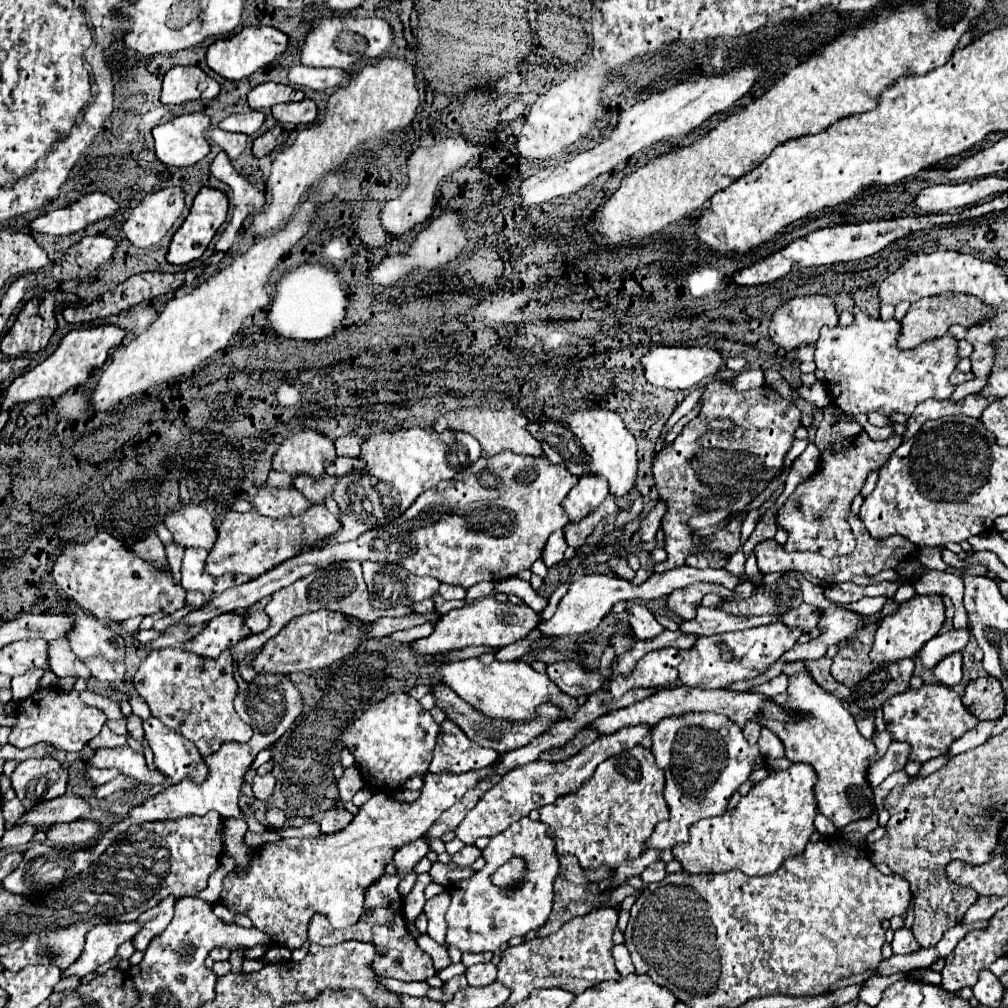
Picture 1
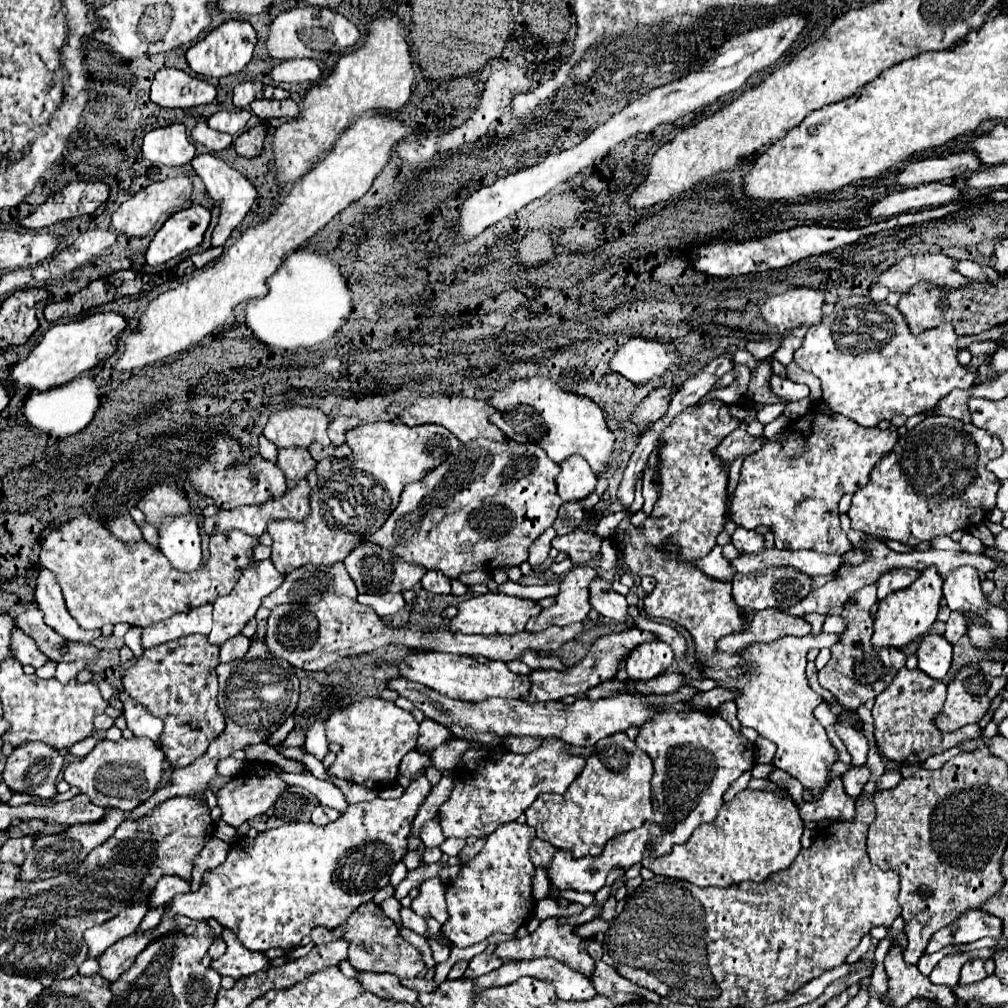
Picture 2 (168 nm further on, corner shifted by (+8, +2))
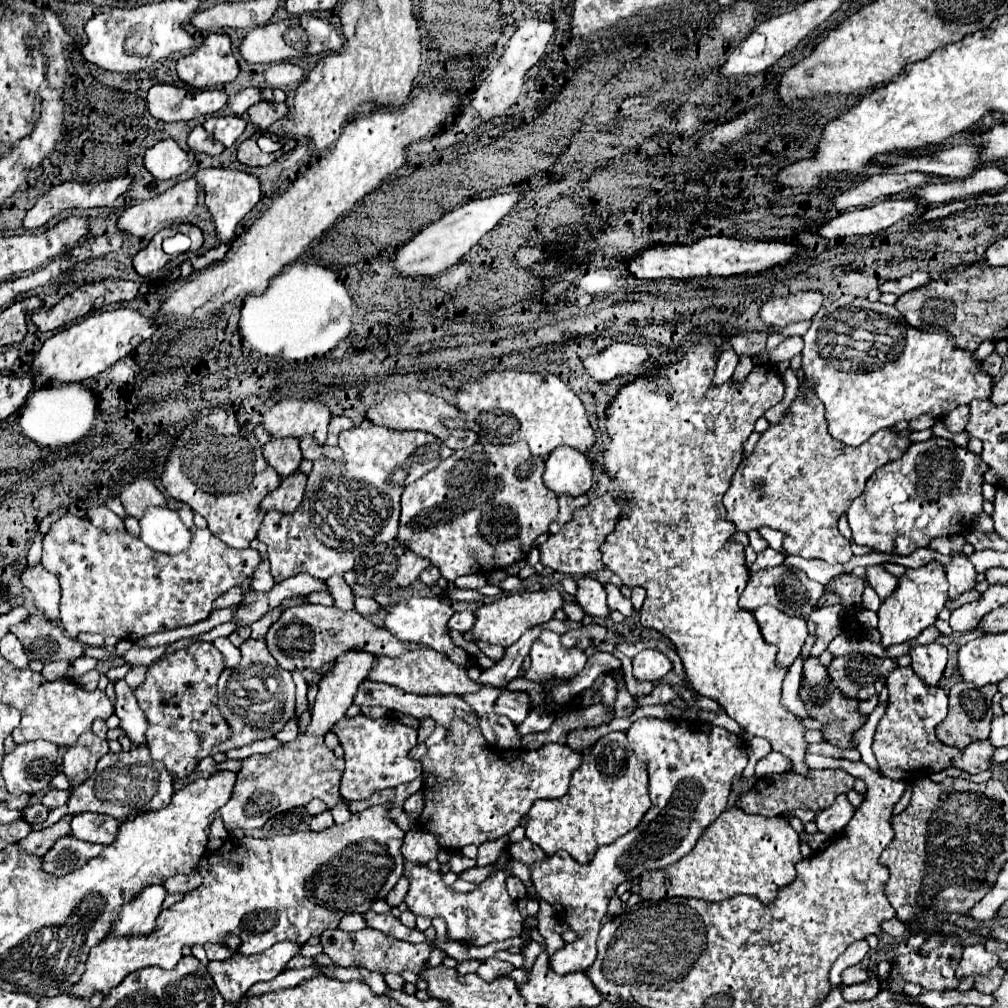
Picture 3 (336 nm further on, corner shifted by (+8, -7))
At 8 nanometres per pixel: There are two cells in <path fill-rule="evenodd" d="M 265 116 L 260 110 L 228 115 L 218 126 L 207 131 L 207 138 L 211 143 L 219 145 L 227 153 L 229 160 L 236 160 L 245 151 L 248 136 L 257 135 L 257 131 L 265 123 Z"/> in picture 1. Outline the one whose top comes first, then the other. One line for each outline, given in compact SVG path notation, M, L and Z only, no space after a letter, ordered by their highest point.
M249 110L228 115L218 123L218 128L227 132L238 132L248 136L257 135L263 123L265 123L265 113L260 110Z
M215 126L207 131L207 138L211 143L219 145L229 156L229 160L236 160L246 149L248 135L238 132L222 131Z

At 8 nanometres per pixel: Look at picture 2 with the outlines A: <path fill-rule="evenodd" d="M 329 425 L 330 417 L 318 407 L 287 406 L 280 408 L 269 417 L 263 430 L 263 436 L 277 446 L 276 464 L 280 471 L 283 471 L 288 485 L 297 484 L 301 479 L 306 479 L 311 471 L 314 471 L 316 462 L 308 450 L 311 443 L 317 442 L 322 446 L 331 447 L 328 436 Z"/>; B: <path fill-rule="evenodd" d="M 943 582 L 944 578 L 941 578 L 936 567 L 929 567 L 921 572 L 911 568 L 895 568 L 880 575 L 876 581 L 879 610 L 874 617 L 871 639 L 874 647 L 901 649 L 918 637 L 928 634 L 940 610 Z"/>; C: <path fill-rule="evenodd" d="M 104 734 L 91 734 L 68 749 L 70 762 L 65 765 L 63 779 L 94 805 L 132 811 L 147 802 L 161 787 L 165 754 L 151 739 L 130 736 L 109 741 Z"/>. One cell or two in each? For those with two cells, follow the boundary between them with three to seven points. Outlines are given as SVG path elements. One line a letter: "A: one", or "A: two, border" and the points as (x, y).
A: two, border (278, 448), (292, 445), (305, 446), (307, 448)
B: two, border (920, 572), (916, 579), (905, 588), (891, 591), (878, 600)
C: two, border (104, 738), (82, 758), (73, 759)

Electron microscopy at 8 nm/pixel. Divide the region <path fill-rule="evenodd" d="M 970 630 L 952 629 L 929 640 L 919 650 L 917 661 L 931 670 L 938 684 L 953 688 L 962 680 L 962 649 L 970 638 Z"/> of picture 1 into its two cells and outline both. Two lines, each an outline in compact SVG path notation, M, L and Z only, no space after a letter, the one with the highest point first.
M954 628L947 633L937 634L919 650L917 661L925 669L932 671L945 657L962 652L969 642L970 634L970 630Z
M956 652L945 657L933 668L932 674L938 684L953 688L962 680L962 652Z

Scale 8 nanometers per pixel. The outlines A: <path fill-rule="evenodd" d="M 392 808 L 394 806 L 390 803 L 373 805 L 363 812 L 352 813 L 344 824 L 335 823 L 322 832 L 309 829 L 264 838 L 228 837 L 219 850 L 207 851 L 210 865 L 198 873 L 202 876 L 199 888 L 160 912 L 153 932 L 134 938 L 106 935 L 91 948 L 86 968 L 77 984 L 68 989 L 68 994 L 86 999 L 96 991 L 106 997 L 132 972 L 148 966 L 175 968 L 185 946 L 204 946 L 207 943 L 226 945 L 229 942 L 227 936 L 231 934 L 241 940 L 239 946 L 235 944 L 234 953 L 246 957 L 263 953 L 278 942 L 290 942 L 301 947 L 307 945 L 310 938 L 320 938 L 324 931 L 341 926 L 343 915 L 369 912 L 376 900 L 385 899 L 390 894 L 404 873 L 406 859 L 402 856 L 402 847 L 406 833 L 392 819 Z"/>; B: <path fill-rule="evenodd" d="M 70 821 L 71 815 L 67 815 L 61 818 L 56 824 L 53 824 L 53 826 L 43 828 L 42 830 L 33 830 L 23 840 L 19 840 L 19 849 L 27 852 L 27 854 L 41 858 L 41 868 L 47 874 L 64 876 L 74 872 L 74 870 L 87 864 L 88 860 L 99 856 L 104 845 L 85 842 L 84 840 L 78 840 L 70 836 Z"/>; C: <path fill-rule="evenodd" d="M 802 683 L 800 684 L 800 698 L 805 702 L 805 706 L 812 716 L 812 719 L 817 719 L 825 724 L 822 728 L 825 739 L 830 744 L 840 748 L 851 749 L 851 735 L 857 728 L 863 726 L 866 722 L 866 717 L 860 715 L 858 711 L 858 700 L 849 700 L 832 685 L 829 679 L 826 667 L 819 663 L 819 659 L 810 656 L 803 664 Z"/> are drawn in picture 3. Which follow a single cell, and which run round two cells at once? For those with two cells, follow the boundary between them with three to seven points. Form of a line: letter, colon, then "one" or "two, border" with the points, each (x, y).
A: one
B: two, border (69, 835), (60, 837), (40, 857)
C: one

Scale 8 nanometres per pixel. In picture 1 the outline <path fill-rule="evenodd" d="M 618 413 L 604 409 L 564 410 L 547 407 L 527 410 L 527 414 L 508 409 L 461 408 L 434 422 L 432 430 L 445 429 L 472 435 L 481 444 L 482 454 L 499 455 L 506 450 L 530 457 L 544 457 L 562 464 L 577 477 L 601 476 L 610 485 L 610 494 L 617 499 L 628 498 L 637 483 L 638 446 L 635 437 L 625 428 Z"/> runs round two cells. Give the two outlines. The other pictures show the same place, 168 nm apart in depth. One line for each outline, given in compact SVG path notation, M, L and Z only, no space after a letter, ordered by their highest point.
M461 408L451 411L434 422L432 430L444 432L445 429L464 432L472 435L481 444L482 454L487 456L499 455L506 450L530 457L544 457L541 443L528 431L529 419L526 414L508 409Z
M547 407L527 410L528 431L541 443L544 458L562 464L577 477L601 476L610 485L610 494L617 499L628 498L637 483L638 446L635 437L625 428L618 413L604 409L564 410Z

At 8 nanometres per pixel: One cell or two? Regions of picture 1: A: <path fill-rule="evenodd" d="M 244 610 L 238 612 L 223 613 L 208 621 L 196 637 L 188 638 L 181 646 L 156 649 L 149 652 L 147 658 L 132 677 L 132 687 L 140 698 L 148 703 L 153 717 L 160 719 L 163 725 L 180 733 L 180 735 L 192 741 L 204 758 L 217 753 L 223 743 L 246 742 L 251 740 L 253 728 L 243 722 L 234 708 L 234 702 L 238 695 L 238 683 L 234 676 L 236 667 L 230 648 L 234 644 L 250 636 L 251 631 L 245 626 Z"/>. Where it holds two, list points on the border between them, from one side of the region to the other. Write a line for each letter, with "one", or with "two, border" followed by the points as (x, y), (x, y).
A: two, border (179, 648), (198, 655), (202, 659), (216, 658), (225, 649), (229, 649)

